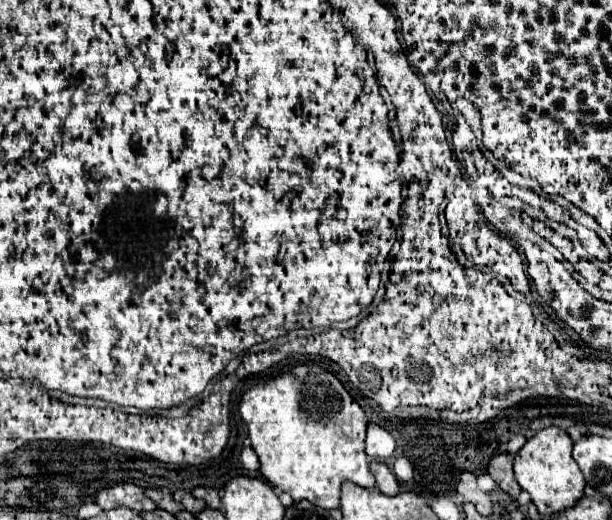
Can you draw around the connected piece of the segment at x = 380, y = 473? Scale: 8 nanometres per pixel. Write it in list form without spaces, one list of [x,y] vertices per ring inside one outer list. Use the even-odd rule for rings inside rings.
[[[371,462],[369,470],[371,470],[371,474],[373,474],[375,480],[377,480],[377,490],[381,490],[383,494],[395,496],[395,494],[401,490],[399,480],[395,478],[395,474],[393,474],[383,462]]]

